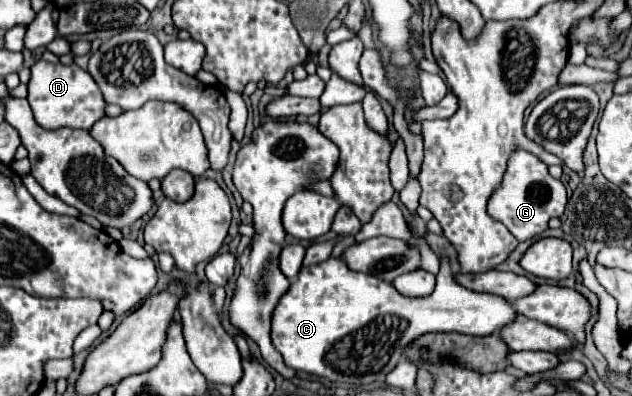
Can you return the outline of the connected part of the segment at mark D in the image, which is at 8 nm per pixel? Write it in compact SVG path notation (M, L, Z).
M37 61L31 67L31 79L29 79L29 95L27 101L33 109L35 121L43 129L61 129L61 127L71 127L71 129L85 129L89 131L95 121L105 117L105 107L107 101L103 99L103 93L95 79L83 71L79 65L61 65L61 63L47 63L47 61Z

